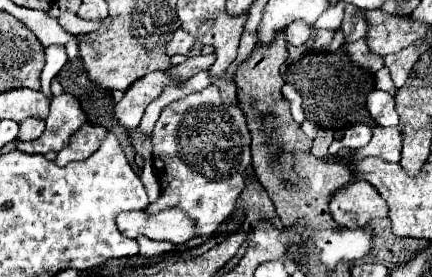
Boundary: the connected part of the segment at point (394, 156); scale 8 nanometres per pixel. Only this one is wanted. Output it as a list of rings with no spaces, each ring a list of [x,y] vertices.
[[[376,126],[370,144],[366,144],[360,150],[354,150],[354,156],[356,158],[378,156],[386,162],[400,162],[400,152],[402,152],[402,132],[398,128]]]

